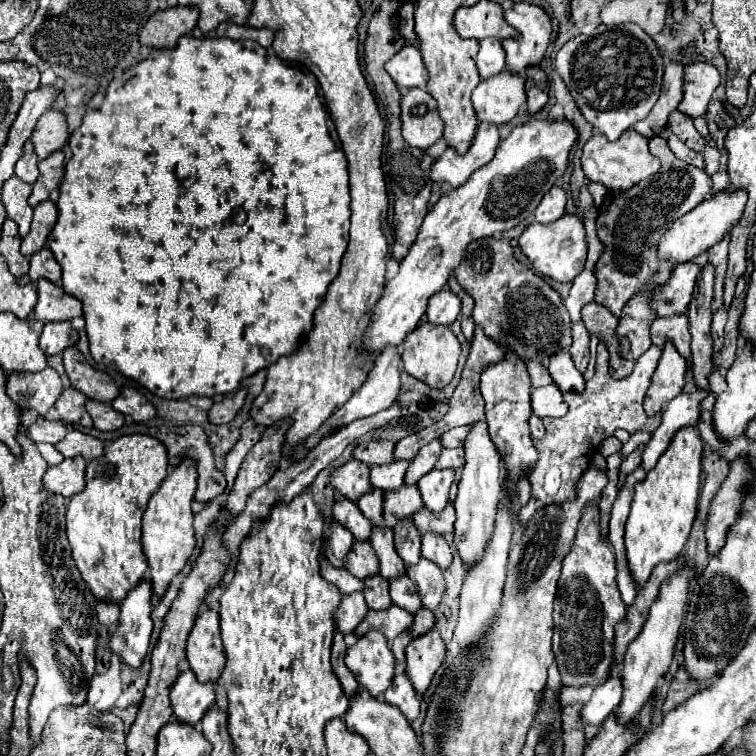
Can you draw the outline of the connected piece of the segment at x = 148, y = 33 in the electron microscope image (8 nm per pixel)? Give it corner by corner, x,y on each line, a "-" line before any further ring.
175,6
155,12
141,30
139,42
149,48
169,48
177,46
177,40
197,26
199,10
193,6

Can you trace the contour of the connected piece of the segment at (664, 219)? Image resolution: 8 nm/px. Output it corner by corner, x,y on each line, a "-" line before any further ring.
651,138
649,150
661,160
661,172
629,190
607,192
597,216
597,236
605,244
605,250
597,262
599,284
595,290
595,302
605,306
617,318
620,318
625,302
645,284
665,284
667,278
671,278
675,264
659,262
655,256
655,246
659,238
669,230
671,222
679,220
683,214
711,196
713,186
711,178
703,170
687,166
687,162
675,158
665,138

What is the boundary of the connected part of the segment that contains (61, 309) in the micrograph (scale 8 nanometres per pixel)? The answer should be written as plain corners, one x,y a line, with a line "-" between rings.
45,278
37,280
39,290
39,302
33,310
35,318
41,322
63,322
71,320
75,316
81,316
81,302
73,296
69,296
61,286
47,282

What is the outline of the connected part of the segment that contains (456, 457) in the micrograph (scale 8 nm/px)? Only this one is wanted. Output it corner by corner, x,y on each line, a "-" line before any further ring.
445,448
437,460
437,466
435,468
461,468
463,466
463,448
455,448
455,450
449,450

